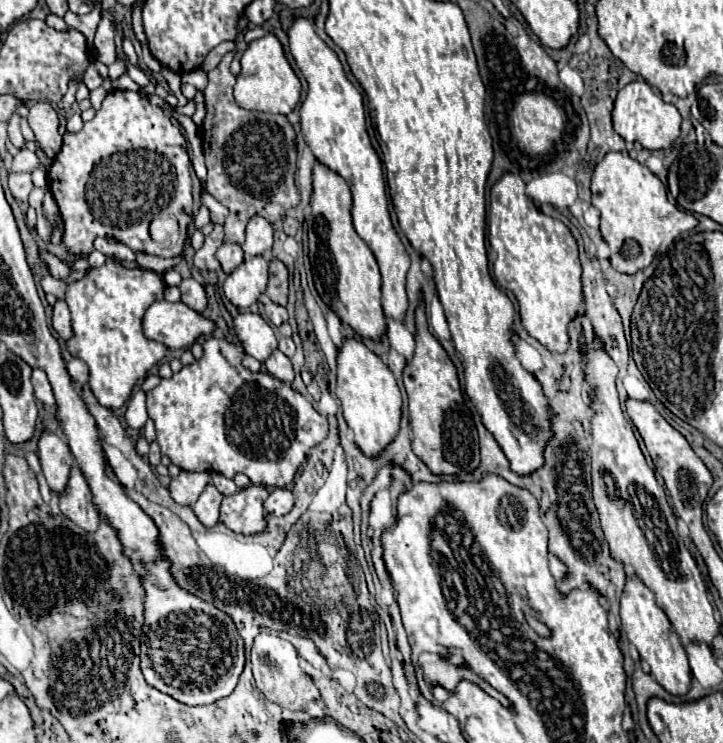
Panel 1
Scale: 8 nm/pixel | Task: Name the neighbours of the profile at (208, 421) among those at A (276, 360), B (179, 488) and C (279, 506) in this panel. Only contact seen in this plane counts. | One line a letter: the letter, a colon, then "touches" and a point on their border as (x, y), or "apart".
A: touches (277, 378)
B: touches (196, 470)
C: touches (277, 486)

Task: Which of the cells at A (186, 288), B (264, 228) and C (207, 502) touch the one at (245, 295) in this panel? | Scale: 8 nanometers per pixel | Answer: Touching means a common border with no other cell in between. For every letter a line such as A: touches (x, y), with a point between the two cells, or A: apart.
A: apart
B: touches (255, 254)
C: apart

